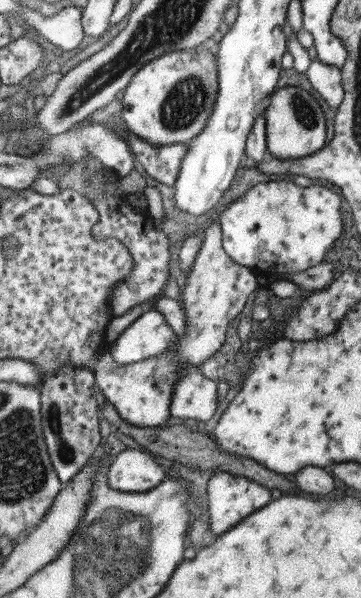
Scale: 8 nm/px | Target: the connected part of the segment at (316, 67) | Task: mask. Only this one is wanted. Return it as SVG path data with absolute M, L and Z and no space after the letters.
M318 60L309 63L307 80L311 88L325 100L329 106L337 107L343 98L340 69Z

